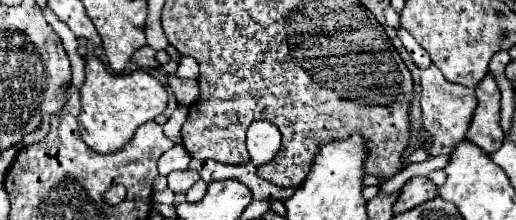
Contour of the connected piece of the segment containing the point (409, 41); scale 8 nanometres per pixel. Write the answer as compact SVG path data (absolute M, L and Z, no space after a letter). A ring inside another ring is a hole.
M400 27L396 32L416 66L418 66L418 68L422 68L422 70L424 70L424 68L428 68L431 64L431 58L428 52L417 44L416 40L406 32L404 28Z

